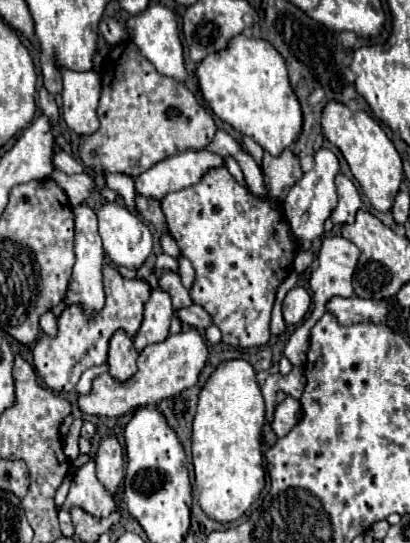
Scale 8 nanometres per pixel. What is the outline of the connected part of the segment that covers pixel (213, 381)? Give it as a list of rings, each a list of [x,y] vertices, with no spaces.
[[[242,358],[218,364],[198,394],[192,422],[192,456],[196,488],[202,510],[218,520],[240,518],[264,488],[264,464],[260,452],[264,426],[264,398],[256,380],[256,370]]]

